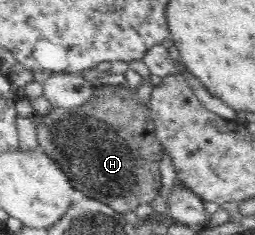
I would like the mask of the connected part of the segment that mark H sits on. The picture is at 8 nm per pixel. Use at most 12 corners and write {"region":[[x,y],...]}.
{"region":[[136,90],[50,110],[40,149],[124,216],[159,196],[165,156]]}

